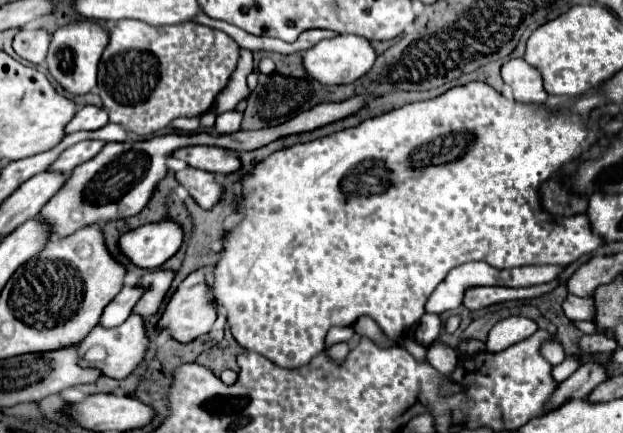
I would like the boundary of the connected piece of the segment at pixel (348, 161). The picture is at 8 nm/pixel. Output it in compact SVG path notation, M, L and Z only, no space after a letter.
M468 83L464 87L454 87L430 101L416 101L386 115L368 119L358 127L310 143L280 149L268 159L260 161L250 173L240 179L242 189L236 205L238 213L242 213L244 219L226 233L220 259L214 265L214 281L210 285L214 305L226 309L226 323L230 325L234 339L246 351L260 353L284 369L298 369L302 365L308 365L314 355L324 351L324 339L330 327L350 327L362 315L372 317L390 339L398 341L402 337L402 329L416 325L418 319L424 315L424 305L436 285L448 275L450 269L462 263L484 261L496 269L522 265L570 265L584 253L590 253L604 245L590 231L590 221L586 215L552 217L542 209L538 195L540 185L548 177L552 177L564 163L580 157L582 151L600 137L604 137L604 131L596 123L584 121L580 115L548 115L546 109L532 109L530 105L506 99L486 83Z

